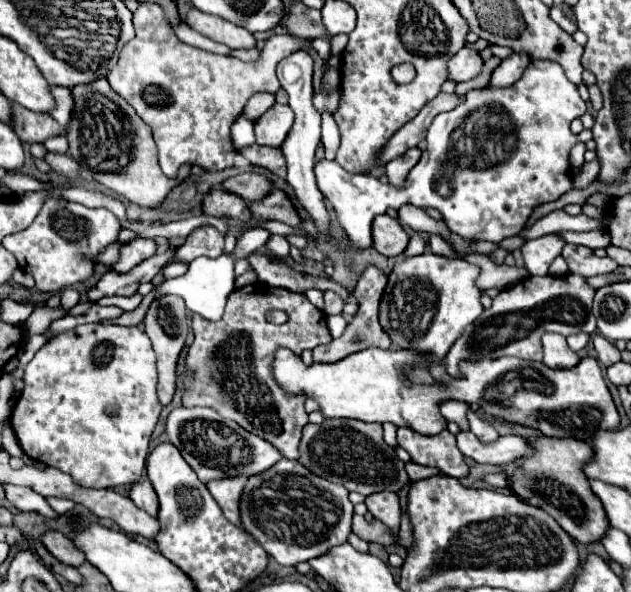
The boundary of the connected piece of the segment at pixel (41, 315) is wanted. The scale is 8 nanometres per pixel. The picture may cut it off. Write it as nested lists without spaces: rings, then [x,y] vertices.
[[[39,306],[31,316],[29,320],[23,324],[23,334],[25,336],[33,336],[33,334],[43,334],[51,322],[67,316],[67,308],[63,306],[57,306],[57,308],[49,308],[49,306]]]

